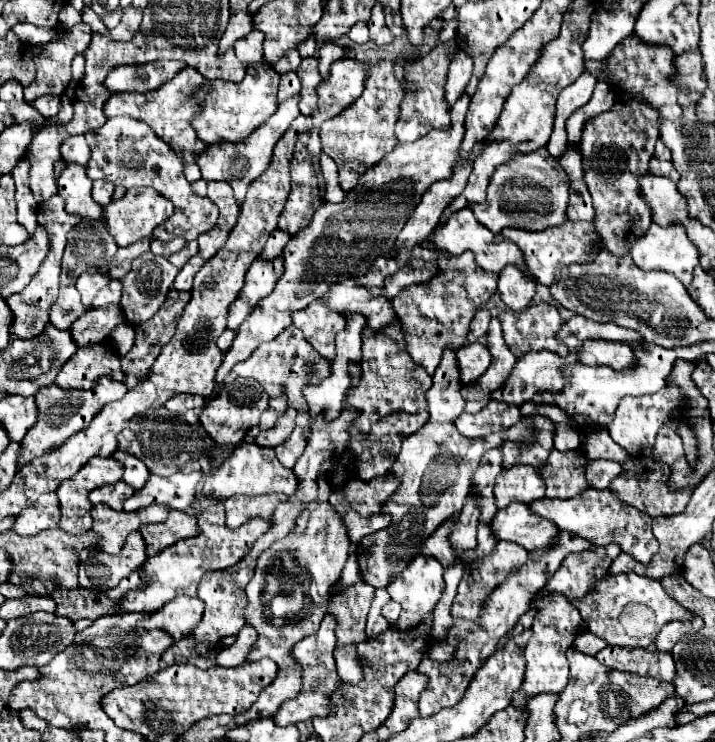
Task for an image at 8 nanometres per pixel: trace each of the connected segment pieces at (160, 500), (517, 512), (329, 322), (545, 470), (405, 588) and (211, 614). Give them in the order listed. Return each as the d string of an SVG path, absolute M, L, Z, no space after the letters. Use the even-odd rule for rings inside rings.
M202 472L174 474L170 478L150 476L146 486L138 490L124 504L124 512L136 512L150 504L162 504L172 510L186 510L194 502L194 492L200 482Z
M514 502L508 508L498 510L488 524L496 540L514 542L528 552L552 546L558 536L558 528L548 520L530 514L528 504L524 502Z
M316 300L304 310L296 312L292 320L320 356L334 360L334 336L346 326L344 314L328 308L322 300Z
M552 450L548 460L542 464L540 474L546 482L546 496L568 500L582 494L586 484L586 458L580 450L574 452L558 452Z
M416 556L410 566L400 574L400 576L395 577L391 583L387 586L387 591L391 595L391 599L400 603L402 606L402 614L400 614L400 620L398 620L398 626L400 630L404 628L414 628L418 626L418 622L422 620L422 616L426 616L428 612L434 610L434 606L438 604L442 592L444 592L444 568L442 564L438 564L438 560L434 560L434 556ZM428 584L428 594L424 590L424 586Z
M270 536L260 538L254 548L232 568L226 570L218 570L218 572L208 572L200 584L198 584L198 598L206 604L204 616L200 620L200 624L194 628L194 632L190 632L190 636L194 640L198 640L198 644L202 642L210 642L216 644L222 636L236 636L240 632L240 628L246 624L244 620L244 610L246 610L246 596L244 596L244 588L250 582L250 578L254 576L254 564L256 558L260 556L262 550L266 550L270 546Z

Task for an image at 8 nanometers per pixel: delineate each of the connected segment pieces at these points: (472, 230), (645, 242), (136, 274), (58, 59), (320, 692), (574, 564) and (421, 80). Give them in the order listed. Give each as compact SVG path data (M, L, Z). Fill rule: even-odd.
M464 208L460 212L456 212L454 216L448 216L442 224L442 228L438 228L434 232L434 236L430 236L426 242L432 242L436 248L440 250L446 250L446 252L452 252L452 254L462 254L464 250L472 250L474 252L474 258L476 258L476 264L484 270L490 270L490 272L500 272L506 264L514 264L514 266L520 266L524 268L524 260L522 260L522 252L518 250L518 246L510 240L504 240L504 242L498 242L494 244L494 234L484 228L482 224L476 222L474 214L470 212L470 208Z
M650 224L650 228L632 244L630 248L632 258L636 262L636 266L644 272L652 272L652 270L664 270L678 276L678 280L682 280L682 284L690 284L692 282L692 270L698 264L698 248L694 248L694 244L688 240L686 230L682 230L682 224L672 224L668 228L662 228L658 224ZM664 254L672 254L672 264Z
M152 252L138 256L132 262L130 272L120 278L120 282L122 282L120 308L122 308L122 314L126 316L126 322L132 326L138 326L138 324L150 320L158 312L158 308L164 304L166 294L172 288L176 274L178 274L178 268L174 268L164 256L154 256Z
M78 24L66 30L62 38L46 46L34 46L34 62L38 66L36 80L24 90L28 102L46 94L62 94L72 80L70 62L90 44L92 30L88 24Z
M326 616L314 636L306 636L304 640L300 640L298 644L292 646L290 652L302 668L302 692L296 698L286 700L278 708L278 714L272 716L272 720L276 724L290 726L290 724L298 724L302 720L314 718L314 716L324 718L328 712L332 712L330 710L330 696L340 686L340 678L338 678L338 672L336 672L336 660L334 660L334 648L336 648L334 630L336 630L336 620L332 616Z
M610 544L592 546L578 556L566 556L566 560L562 560L562 566L554 572L554 578L550 578L550 590L560 592L566 598L582 598L594 580L600 580L608 572L612 560L620 552L622 550L618 546Z
M438 42L434 50L426 56L408 60L404 80L412 82L414 92L406 92L404 102L400 106L400 117L395 125L395 136L401 143L414 142L425 136L432 128L446 128L450 126L450 106L444 100L444 84L450 64L450 52L454 52L456 42Z

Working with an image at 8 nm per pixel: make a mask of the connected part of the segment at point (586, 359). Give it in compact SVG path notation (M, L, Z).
M586 340L586 344L578 350L578 360L582 364L604 364L614 370L624 370L634 364L630 346L604 340Z

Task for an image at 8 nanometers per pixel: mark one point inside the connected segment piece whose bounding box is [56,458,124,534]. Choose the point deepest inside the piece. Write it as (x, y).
(75, 518)

